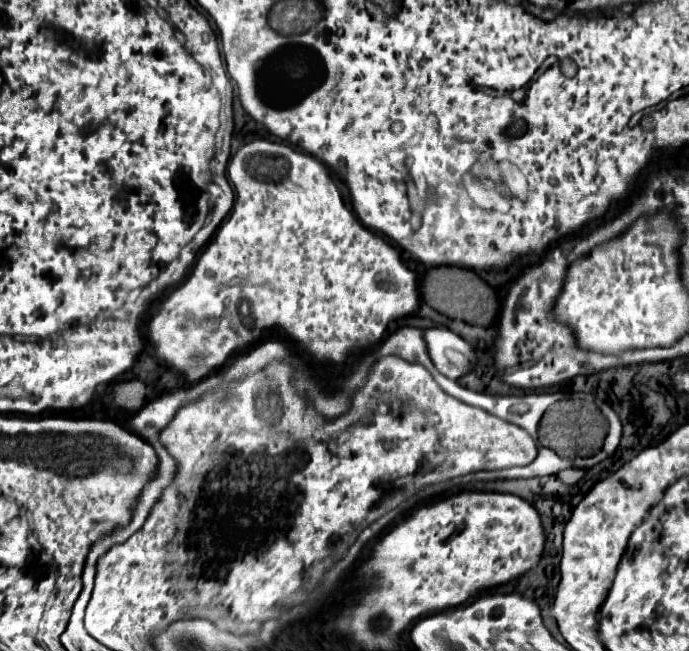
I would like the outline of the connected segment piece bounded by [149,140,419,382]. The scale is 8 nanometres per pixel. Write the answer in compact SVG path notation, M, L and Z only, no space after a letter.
M255 140L255 142L249 142L249 144L245 144L237 150L237 154L231 158L231 162L227 166L227 176L237 190L235 206L233 206L229 218L219 226L215 240L199 256L197 264L193 266L193 270L189 274L189 278L159 304L157 312L149 320L149 338L155 346L155 354L159 358L163 358L167 362L167 366L171 366L179 372L185 372L189 382L197 382L197 380L205 378L207 374L211 374L229 356L241 352L241 348L245 344L251 344L251 342L259 340L263 330L279 330L281 336L299 342L311 356L315 356L319 360L331 360L331 362L339 364L347 358L347 352L351 352L353 348L377 344L383 338L383 334L387 332L387 326L393 320L397 320L401 316L407 316L407 314L411 314L419 308L419 292L417 292L419 284L417 284L415 272L411 272L407 266L403 266L397 250L393 246L389 246L379 234L369 230L365 224L361 226L359 218L345 206L343 196L341 196L337 184L331 180L327 168L317 158L313 158L309 154L303 154L303 152L297 152L297 150L293 150L285 144L275 144L275 142L269 142L269 140Z

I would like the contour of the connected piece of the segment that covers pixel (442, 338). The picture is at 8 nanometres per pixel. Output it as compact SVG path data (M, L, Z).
M425 328L423 340L435 368L451 380L467 374L475 362L475 350L469 342L447 328Z

